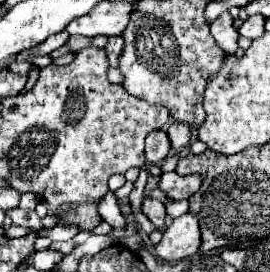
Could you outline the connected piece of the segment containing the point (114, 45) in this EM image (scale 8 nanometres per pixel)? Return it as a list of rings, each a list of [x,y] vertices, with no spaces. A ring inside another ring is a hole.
[[[110,37],[108,39],[108,45],[106,45],[106,55],[108,55],[108,61],[112,67],[118,67],[118,57],[124,49],[124,39],[122,37]]]

